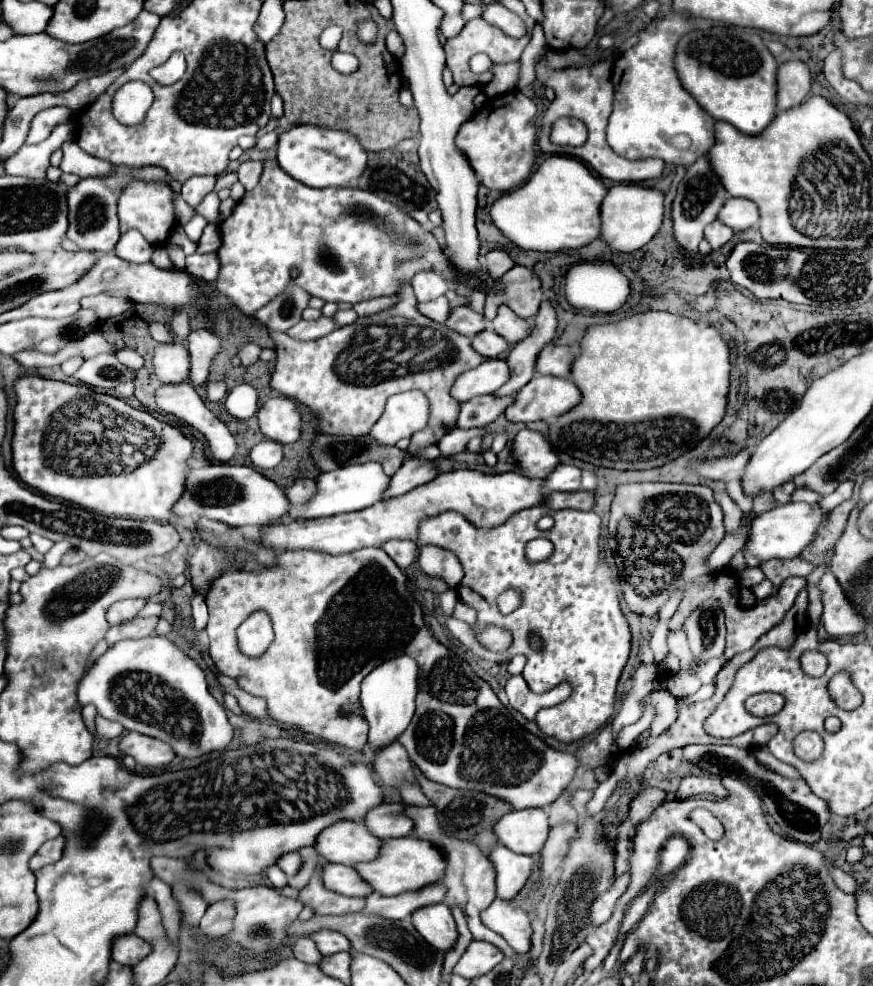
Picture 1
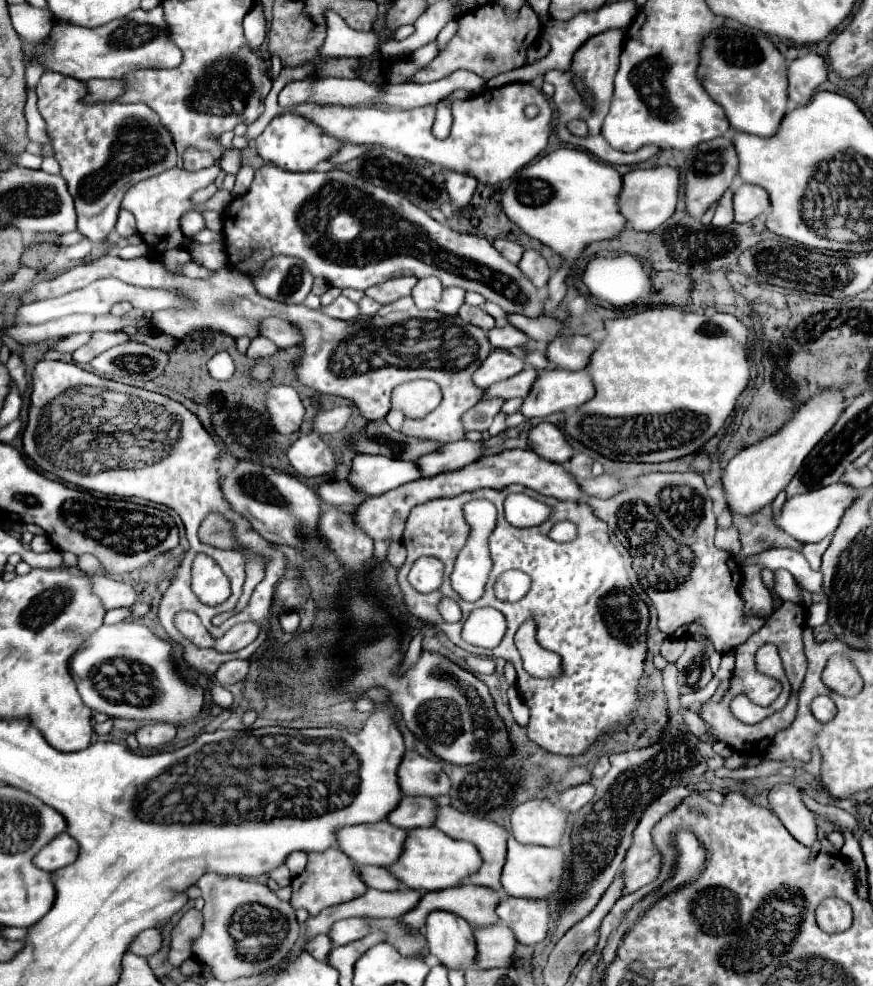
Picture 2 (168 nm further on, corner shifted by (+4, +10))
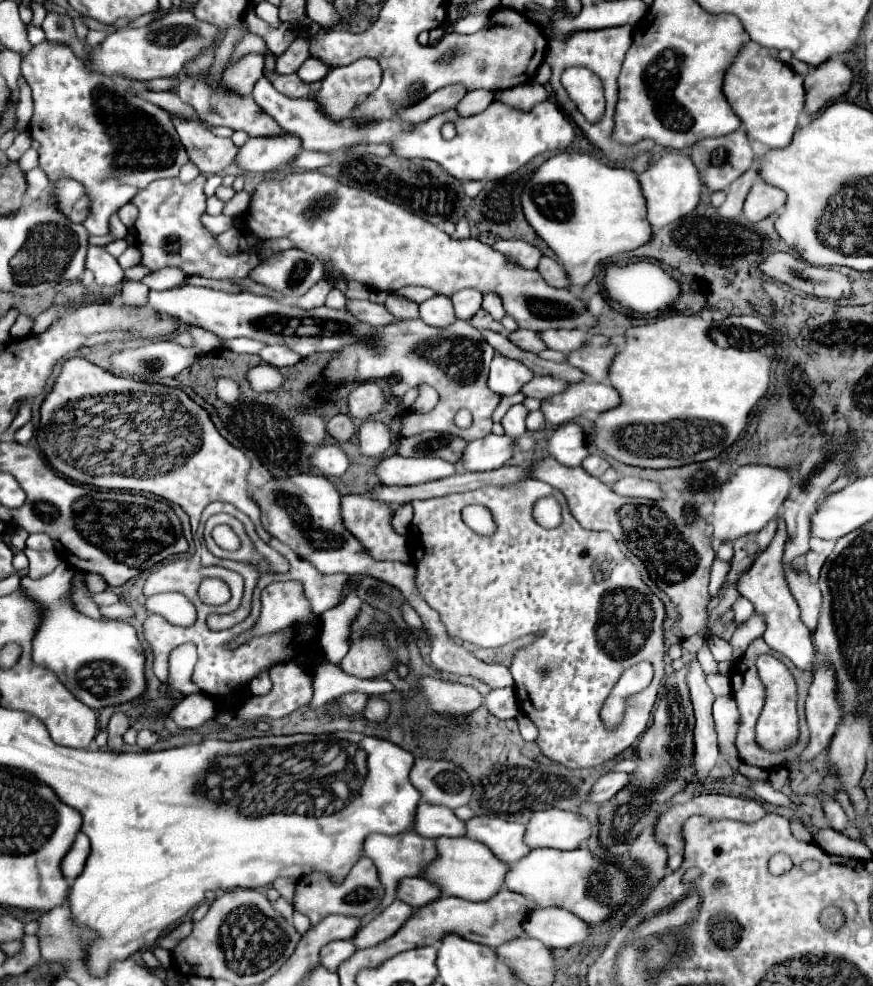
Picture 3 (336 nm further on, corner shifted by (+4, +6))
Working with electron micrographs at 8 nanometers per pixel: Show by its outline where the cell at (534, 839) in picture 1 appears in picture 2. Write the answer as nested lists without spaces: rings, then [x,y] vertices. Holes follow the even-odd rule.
[[[525,801],[511,813],[511,835],[523,845],[559,845],[567,829],[565,813],[549,801]]]

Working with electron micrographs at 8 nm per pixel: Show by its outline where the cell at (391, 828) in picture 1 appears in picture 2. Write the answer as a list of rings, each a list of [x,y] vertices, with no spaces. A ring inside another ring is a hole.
[[[401,797],[399,805],[385,817],[385,821],[393,823],[401,829],[417,829],[417,827],[431,827],[433,825],[433,809],[435,801],[431,797]]]

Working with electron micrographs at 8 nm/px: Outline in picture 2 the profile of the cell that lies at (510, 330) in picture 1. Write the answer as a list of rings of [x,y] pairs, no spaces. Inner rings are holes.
[[[509,313],[509,315],[505,315],[505,321],[513,327],[517,327],[519,331],[523,331],[527,337],[537,339],[537,341],[549,341],[561,329],[561,323],[547,315],[525,317],[525,315],[517,315],[517,313]]]

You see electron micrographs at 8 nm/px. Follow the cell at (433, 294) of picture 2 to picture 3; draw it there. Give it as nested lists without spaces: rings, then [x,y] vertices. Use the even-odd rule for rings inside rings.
[[[437,295],[433,299],[427,299],[425,303],[419,305],[419,317],[431,325],[431,327],[449,327],[451,323],[457,321],[455,311],[453,311],[453,303],[449,297],[445,295]]]

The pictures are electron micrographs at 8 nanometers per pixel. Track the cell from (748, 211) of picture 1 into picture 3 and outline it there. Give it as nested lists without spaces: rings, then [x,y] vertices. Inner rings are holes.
[[[757,181],[749,195],[747,195],[747,201],[745,201],[745,207],[743,207],[743,213],[749,221],[757,223],[761,219],[765,219],[767,215],[771,213],[777,213],[787,201],[787,195],[785,191],[781,191],[779,187],[773,187],[773,185],[767,185],[765,181]]]

